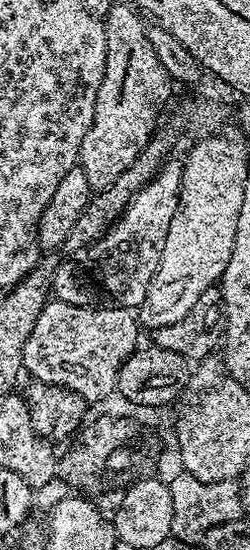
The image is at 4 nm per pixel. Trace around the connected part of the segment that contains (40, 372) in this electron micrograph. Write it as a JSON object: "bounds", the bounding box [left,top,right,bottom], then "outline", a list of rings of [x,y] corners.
{"bounds":[22,298,140,405],"outline":[[[51,298],[47,302],[40,317],[36,317],[36,325],[32,329],[32,333],[28,333],[28,341],[24,341],[22,366],[25,374],[30,374],[31,380],[66,387],[86,399],[87,404],[90,405],[108,398],[110,394],[112,396],[115,394],[120,365],[124,365],[126,358],[139,346],[140,324],[133,310],[117,305],[98,306],[77,307],[55,298]]]}

